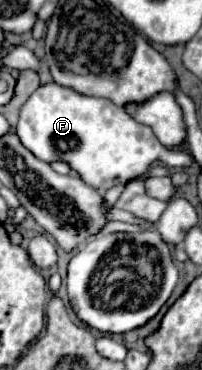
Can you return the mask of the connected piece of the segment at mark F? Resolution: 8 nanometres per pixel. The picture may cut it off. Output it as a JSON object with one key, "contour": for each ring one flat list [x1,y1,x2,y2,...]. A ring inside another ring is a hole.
{"contour":[[55,82,39,86,37,92,33,92,21,106,17,136,39,160,67,162,83,182,101,192,145,174,157,160,165,162,167,168,183,166,181,152,167,150,155,138,153,130,135,122,125,108,115,106,105,98,79,94,73,88,65,88]]}

